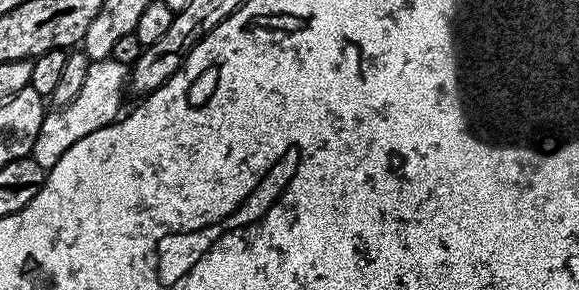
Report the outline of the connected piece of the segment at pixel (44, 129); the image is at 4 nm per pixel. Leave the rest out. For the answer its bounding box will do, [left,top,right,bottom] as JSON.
[33,59,127,171]

